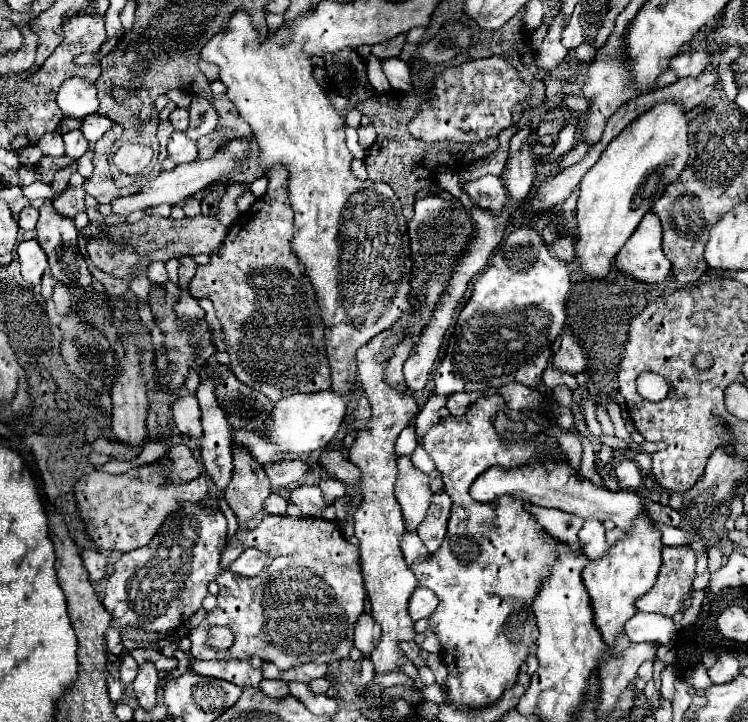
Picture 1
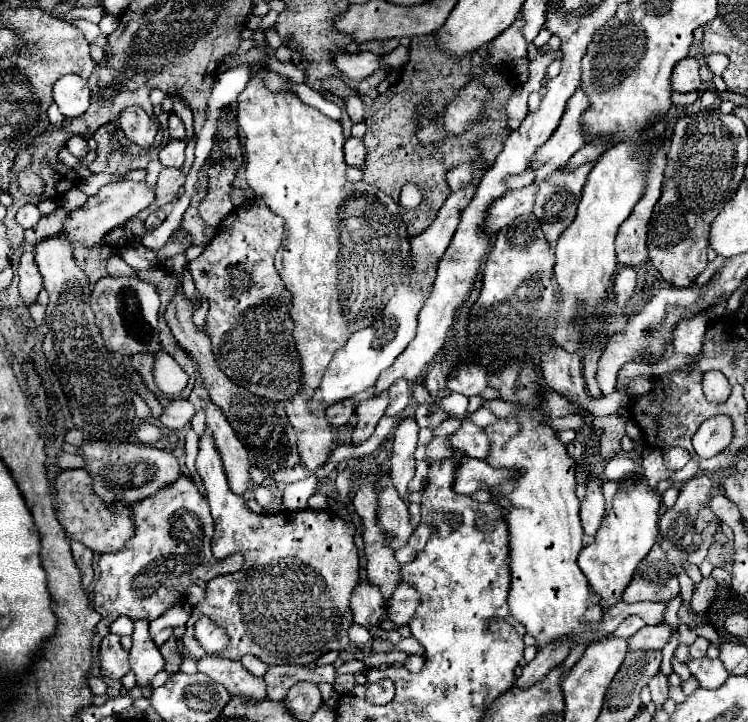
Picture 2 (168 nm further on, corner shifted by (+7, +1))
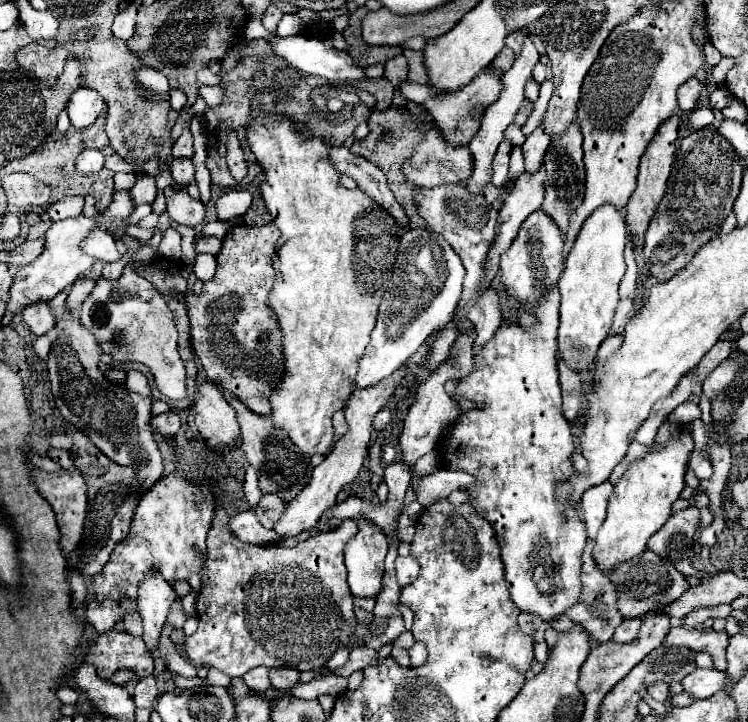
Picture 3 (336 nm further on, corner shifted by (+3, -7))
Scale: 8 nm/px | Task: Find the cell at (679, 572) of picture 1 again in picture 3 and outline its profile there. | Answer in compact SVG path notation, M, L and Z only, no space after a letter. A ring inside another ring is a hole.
M650 550L642 554L638 560L632 560L630 564L620 564L612 574L608 574L608 580L614 584L618 592L618 610L622 618L640 618L646 612L664 608L670 602L678 600L690 588L686 576L678 572L672 566L672 562L656 556Z

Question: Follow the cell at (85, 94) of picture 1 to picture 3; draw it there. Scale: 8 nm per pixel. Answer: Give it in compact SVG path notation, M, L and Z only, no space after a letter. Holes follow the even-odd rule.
M78 88L66 106L66 112L70 116L72 126L76 128L88 128L96 122L96 118L106 110L106 102L98 92L90 88Z

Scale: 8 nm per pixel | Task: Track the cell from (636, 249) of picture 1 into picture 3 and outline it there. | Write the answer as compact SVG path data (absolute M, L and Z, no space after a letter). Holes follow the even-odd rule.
M670 116L670 120L666 120L666 124L662 124L662 128L658 128L658 136L654 136L654 140L648 144L642 160L640 160L640 172L638 172L638 188L634 190L634 194L630 196L630 202L626 204L626 224L630 228L630 234L634 238L634 244L638 246L644 240L644 232L658 208L658 202L664 196L666 190L666 182L672 170L672 162L674 162L674 142L678 136L678 116Z

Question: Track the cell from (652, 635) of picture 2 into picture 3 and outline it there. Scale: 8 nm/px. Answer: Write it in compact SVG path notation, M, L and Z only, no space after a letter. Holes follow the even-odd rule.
M670 628L664 644L668 646L688 646L698 652L706 652L712 656L716 668L726 672L726 646L730 634L726 630L716 632L712 628L706 630L684 630L684 628Z

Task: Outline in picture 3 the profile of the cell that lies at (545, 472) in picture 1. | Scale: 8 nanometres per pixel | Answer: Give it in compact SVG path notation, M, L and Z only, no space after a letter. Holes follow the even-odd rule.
M436 470L430 476L424 476L418 486L414 486L416 502L420 502L424 508L432 502L438 502L442 498L448 498L454 490L466 488L474 482L474 478L466 472L454 472L454 470Z

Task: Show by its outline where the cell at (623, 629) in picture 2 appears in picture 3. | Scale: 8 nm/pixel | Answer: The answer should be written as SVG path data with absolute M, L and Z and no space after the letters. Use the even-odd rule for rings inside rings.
M638 618L622 620L622 624L614 630L614 642L630 642L630 640L634 640L636 634L638 634L638 628L640 628Z

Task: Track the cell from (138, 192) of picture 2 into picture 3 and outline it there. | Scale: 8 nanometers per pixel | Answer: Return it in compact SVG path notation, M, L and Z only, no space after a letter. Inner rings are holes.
M96 214L92 218L88 218L88 216L76 216L76 218L62 220L62 222L54 222L50 226L50 230L46 232L44 252L36 258L36 262L20 268L20 272L14 276L14 282L12 282L12 288L10 288L10 302L8 302L8 310L6 312L8 314L18 314L18 312L22 312L24 308L28 308L34 302L52 300L60 290L64 290L66 286L72 286L72 282L76 278L80 278L88 268L92 268L94 260L80 250L80 242L88 236L88 232L98 222L104 222L110 232L118 230L118 226L124 224L122 220L110 222L102 214Z

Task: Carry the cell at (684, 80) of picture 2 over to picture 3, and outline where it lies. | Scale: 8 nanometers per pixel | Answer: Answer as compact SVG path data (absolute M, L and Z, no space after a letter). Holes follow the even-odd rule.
M690 78L688 82L684 82L680 88L678 88L678 108L682 112L690 112L698 106L698 98L702 94L702 88L700 88L700 82L696 78Z

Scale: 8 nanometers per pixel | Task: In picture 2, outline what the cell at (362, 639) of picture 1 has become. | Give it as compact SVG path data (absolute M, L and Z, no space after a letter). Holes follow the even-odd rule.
M360 582L356 586L354 596L350 598L350 608L352 608L354 622L370 630L372 626L376 626L382 620L382 614L384 614L382 594L372 584Z

